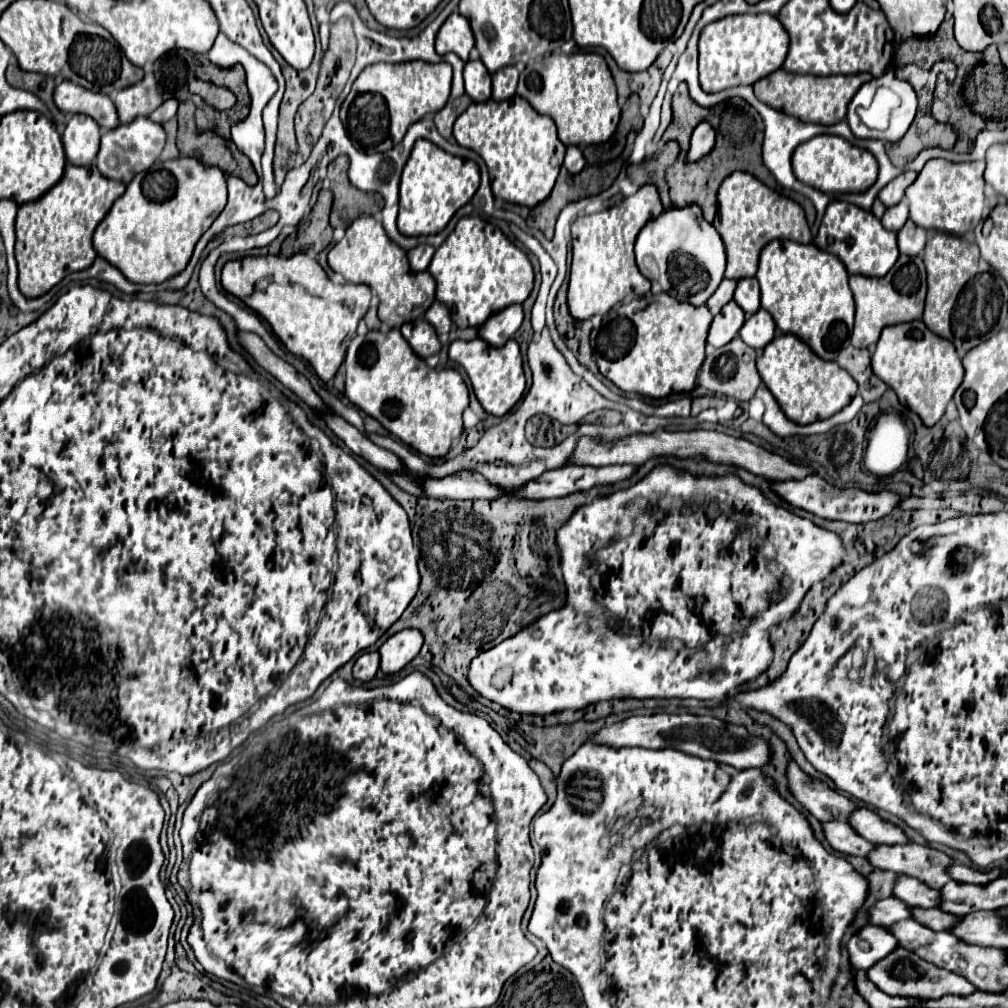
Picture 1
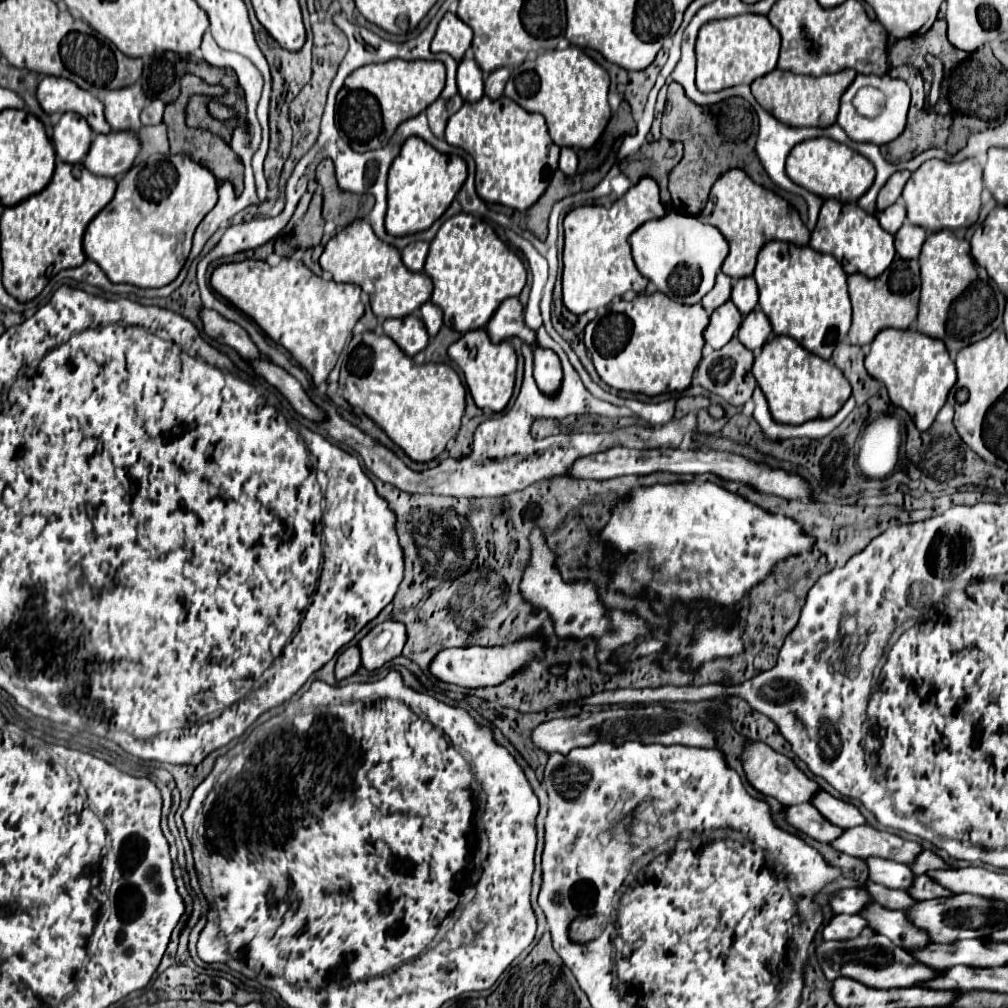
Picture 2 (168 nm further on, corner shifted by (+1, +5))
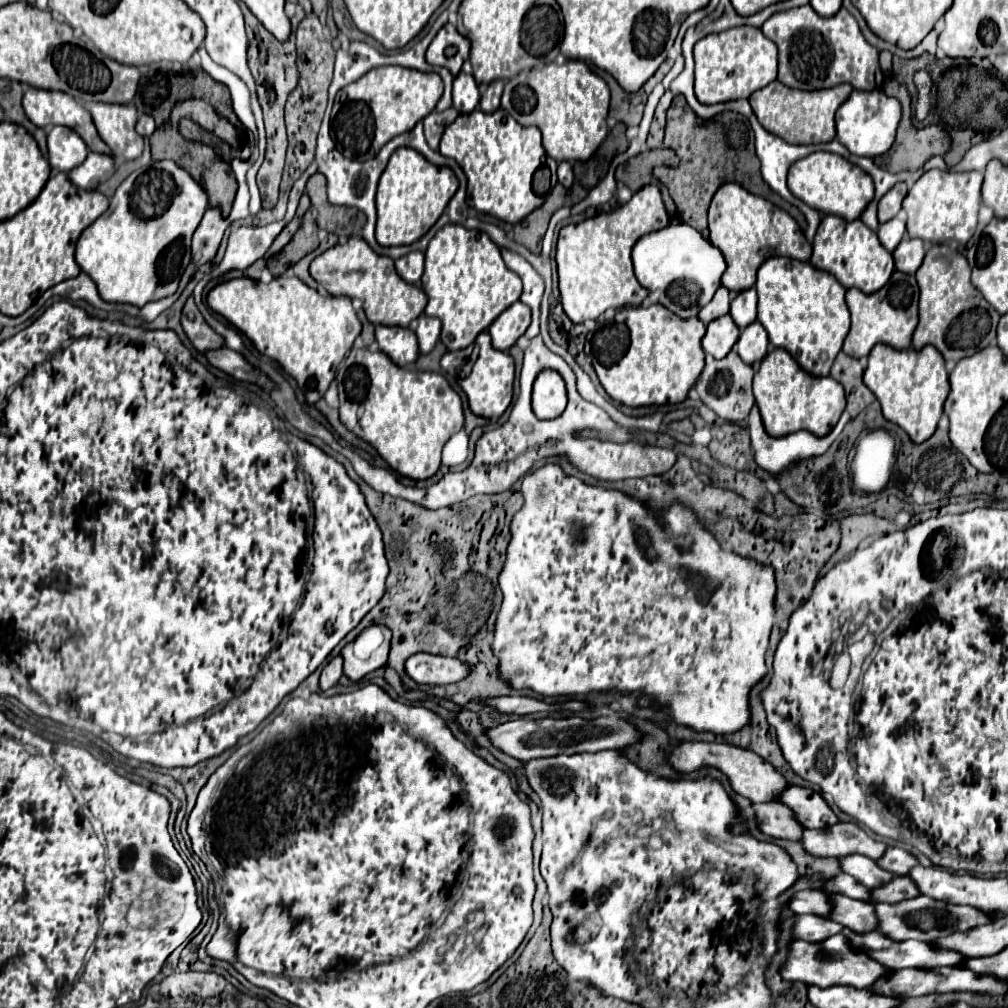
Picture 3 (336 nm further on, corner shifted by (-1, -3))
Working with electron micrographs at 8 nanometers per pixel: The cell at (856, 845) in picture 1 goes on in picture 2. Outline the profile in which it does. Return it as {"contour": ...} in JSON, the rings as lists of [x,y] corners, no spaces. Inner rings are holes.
{"contour":[[[808,802],[798,806],[786,806],[784,820],[818,842],[832,842],[834,838],[838,838],[838,834],[842,834],[842,828],[826,822],[826,818],[822,818],[822,814],[818,814],[818,810]]]}

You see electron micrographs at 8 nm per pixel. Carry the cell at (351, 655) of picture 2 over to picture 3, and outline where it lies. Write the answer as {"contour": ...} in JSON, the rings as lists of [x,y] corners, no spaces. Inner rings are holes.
{"contour":[[[342,656],[332,658],[332,660],[324,666],[324,670],[322,670],[320,688],[322,688],[322,690],[328,690],[328,688],[332,688],[334,684],[338,684],[338,680],[344,676],[342,670],[344,670],[344,666],[342,666]]]}

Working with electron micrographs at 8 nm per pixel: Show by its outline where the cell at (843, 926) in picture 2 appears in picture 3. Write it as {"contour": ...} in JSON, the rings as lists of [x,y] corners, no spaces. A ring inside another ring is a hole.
{"contour":[[[796,916],[794,936],[810,942],[822,942],[824,938],[830,938],[842,930],[844,928],[840,928],[834,920],[824,916]]]}

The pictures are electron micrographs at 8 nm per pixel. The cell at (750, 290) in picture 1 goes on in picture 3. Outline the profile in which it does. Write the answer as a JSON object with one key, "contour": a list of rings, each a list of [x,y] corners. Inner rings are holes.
{"contour":[[[754,288],[742,290],[736,294],[736,298],[732,298],[730,316],[738,324],[740,330],[744,330],[746,326],[750,326],[756,320],[756,304],[758,304],[758,298],[756,298]]]}

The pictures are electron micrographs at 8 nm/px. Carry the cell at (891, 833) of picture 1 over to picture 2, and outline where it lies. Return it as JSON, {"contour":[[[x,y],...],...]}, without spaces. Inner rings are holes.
{"contour":[[[818,790],[818,794],[814,794],[814,798],[810,800],[810,804],[814,808],[818,808],[818,812],[828,822],[832,822],[834,826],[840,826],[840,828],[860,826],[860,824],[866,822],[866,818],[858,812],[858,808],[854,804],[844,802],[844,800],[838,800],[838,798],[830,796],[824,790]]]}

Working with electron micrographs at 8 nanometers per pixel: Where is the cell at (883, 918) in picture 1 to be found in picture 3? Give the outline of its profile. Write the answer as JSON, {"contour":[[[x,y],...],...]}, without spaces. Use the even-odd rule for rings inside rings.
{"contour":[[[802,890],[788,904],[796,914],[818,914],[830,916],[832,900],[826,890]]]}

